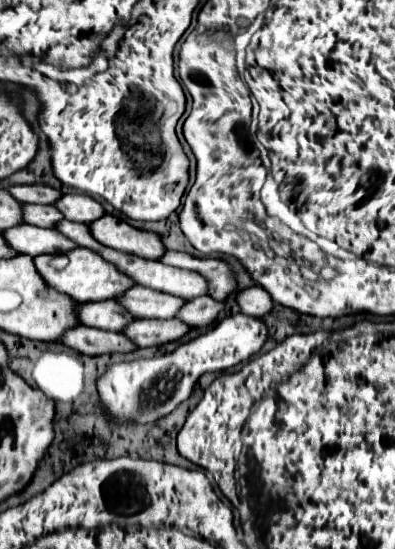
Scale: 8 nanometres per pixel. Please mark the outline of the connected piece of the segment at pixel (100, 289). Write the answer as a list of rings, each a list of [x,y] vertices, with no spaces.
[[[73,248],[65,254],[57,254],[57,256],[41,254],[41,256],[33,258],[33,262],[47,286],[55,288],[61,294],[67,294],[75,302],[109,300],[109,298],[119,296],[121,292],[125,292],[127,288],[131,288],[135,284],[133,280],[123,276],[117,268],[113,268],[113,264],[101,260],[101,256],[97,256],[95,252],[89,252],[87,248]]]

